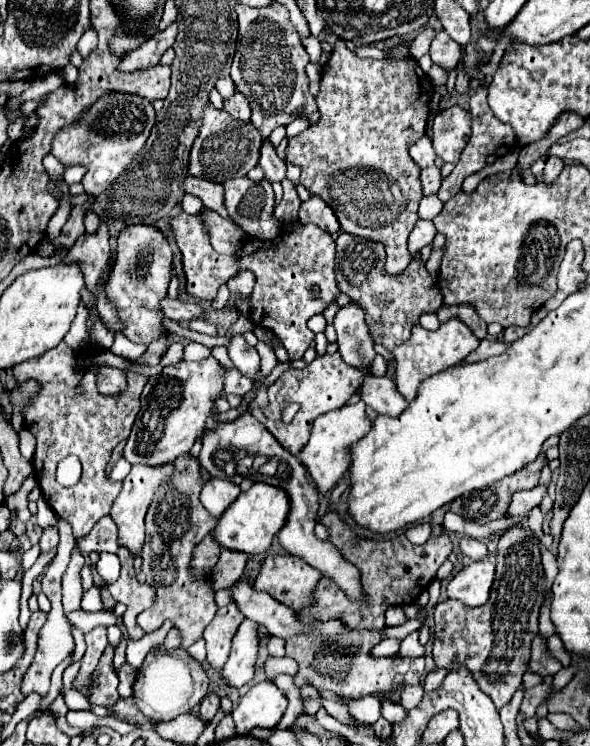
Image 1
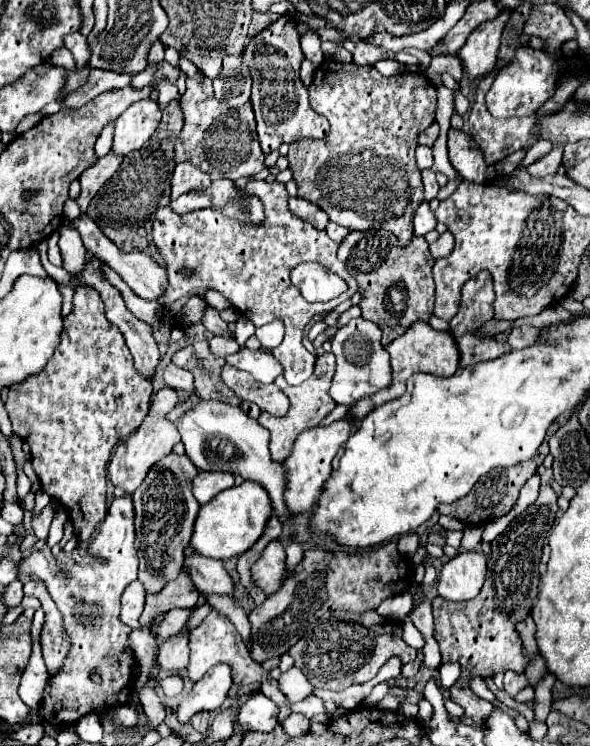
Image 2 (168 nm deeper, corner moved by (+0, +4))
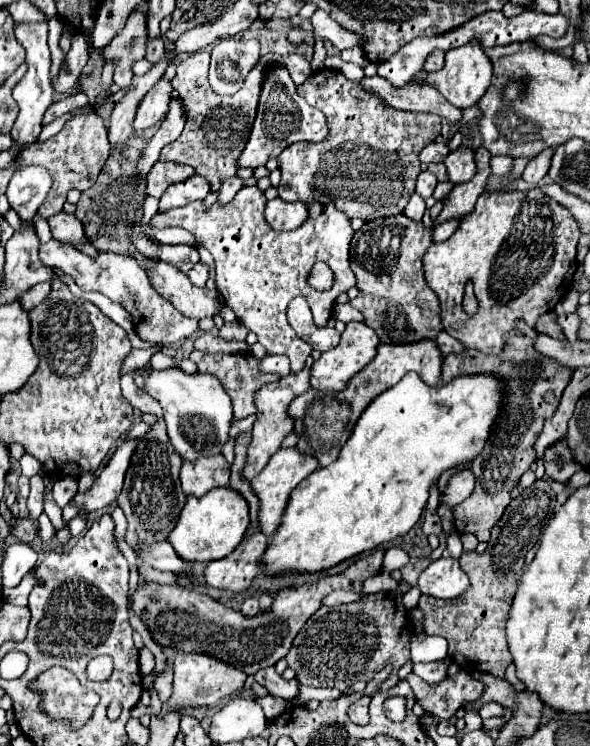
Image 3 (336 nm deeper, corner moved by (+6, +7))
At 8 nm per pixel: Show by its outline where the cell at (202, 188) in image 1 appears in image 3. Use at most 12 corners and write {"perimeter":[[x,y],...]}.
{"perimeter":[[157,161],[147,175],[147,195],[161,197],[177,181],[191,177],[189,165]]}

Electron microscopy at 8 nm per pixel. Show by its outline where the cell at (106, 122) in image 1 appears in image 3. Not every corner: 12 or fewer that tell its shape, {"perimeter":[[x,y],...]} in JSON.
{"perimeter":[[161,79],[141,101],[135,131],[149,129],[169,111],[171,81]]}

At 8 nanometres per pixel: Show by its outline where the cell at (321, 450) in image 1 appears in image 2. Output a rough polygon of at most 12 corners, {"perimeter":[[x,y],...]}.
{"perimeter":[[359,420],[299,434],[287,468],[293,514],[319,502],[335,454]]}

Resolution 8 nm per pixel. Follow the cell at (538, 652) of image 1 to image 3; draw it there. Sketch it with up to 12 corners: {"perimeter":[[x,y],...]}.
{"perimeter":[[467,671],[429,685],[407,677],[417,703],[439,719],[477,701],[483,683]]}

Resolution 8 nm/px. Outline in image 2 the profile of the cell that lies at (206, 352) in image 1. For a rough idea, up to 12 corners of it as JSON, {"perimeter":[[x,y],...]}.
{"perimeter":[[213,336],[213,356],[225,358],[239,352],[237,340]]}

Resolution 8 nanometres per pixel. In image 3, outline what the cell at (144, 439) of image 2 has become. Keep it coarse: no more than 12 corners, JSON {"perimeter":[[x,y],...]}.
{"perimeter":[[123,441],[91,489],[71,501],[87,515],[121,493],[137,441]]}

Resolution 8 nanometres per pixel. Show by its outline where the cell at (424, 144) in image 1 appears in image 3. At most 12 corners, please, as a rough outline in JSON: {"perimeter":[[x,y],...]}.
{"perimeter":[[431,143],[421,151],[421,163],[443,163],[449,155],[445,143]]}

